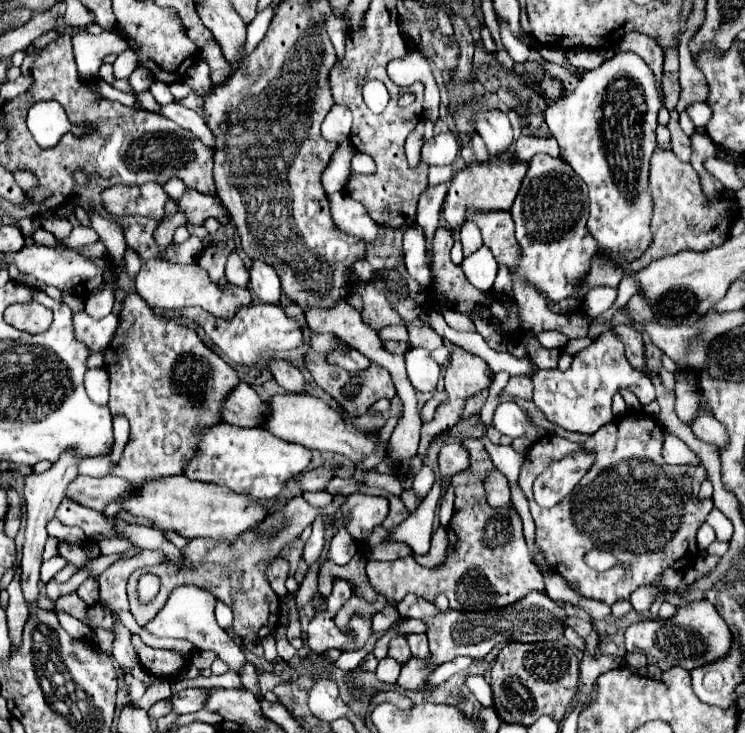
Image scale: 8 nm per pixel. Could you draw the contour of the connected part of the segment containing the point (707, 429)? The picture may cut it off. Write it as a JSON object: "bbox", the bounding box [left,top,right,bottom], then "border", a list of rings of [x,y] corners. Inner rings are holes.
{"bbox":[691,410,729,450],"border":[[[699,410],[699,416],[691,424],[691,428],[693,428],[693,434],[699,440],[713,444],[717,450],[721,450],[721,448],[725,448],[729,444],[729,436],[727,436],[725,426],[721,426],[717,420],[713,420],[713,416],[705,414],[703,410]]]}

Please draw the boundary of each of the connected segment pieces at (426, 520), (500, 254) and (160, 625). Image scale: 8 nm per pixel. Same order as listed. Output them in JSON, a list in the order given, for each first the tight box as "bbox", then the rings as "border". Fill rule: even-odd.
[{"bbox":[389,484,441,554],"border":[[[435,484],[429,496],[419,504],[419,508],[397,528],[391,530],[389,542],[407,542],[415,554],[427,554],[431,546],[431,526],[433,526],[433,512],[435,504],[439,502],[441,486]]]},{"bbox":[469,212,517,272],"border":[[[473,212],[469,220],[481,228],[483,244],[493,252],[497,264],[503,264],[513,272],[513,264],[517,264],[517,240],[513,236],[509,212]]]},{"bbox":[147,584,245,672],"border":[[[193,584],[189,586],[179,586],[171,592],[169,600],[165,602],[165,606],[159,610],[159,614],[147,624],[147,630],[155,636],[163,636],[163,638],[179,638],[179,640],[189,640],[195,648],[199,650],[211,650],[215,652],[221,660],[225,660],[231,670],[239,672],[239,668],[245,664],[245,656],[243,650],[231,640],[231,636],[215,622],[215,614],[213,614],[213,606],[215,606],[215,598],[211,592],[205,592],[203,588],[197,588]]]}]

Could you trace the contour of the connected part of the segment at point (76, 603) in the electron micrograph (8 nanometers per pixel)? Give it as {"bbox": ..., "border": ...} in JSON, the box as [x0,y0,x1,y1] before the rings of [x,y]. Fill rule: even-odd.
{"bbox":[55,594,87,622],"border":[[[77,594],[61,596],[61,598],[55,602],[55,610],[57,610],[57,612],[67,612],[67,614],[79,618],[81,622],[85,622],[85,616],[87,616],[87,606],[85,606],[85,602],[83,602]]]}

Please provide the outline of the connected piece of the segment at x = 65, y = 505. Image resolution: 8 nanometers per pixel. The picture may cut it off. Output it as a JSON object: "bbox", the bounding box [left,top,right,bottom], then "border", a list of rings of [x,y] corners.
{"bbox":[55,498,117,542],"border":[[[65,498],[59,504],[55,518],[67,526],[79,526],[89,540],[99,542],[105,538],[117,538],[113,526],[107,522],[107,518],[101,512],[93,512],[91,508],[85,508],[71,498]]]}

